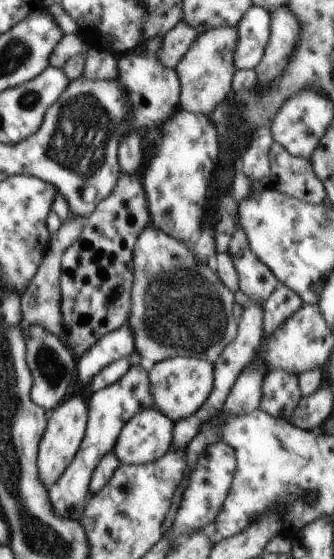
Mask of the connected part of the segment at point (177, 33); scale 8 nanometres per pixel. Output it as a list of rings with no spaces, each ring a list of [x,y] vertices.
[[[186,21],[179,22],[162,37],[162,48],[155,56],[164,66],[175,69],[198,36]]]

